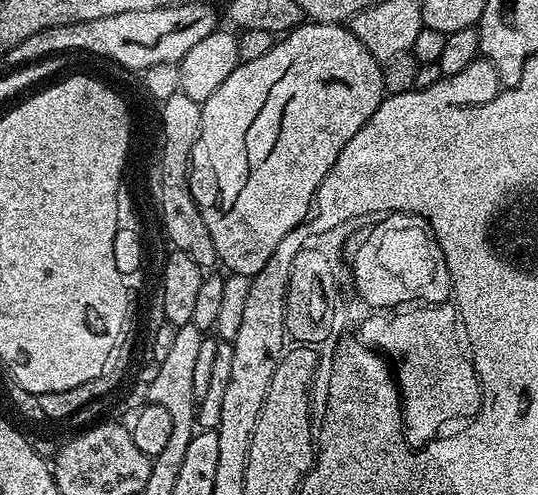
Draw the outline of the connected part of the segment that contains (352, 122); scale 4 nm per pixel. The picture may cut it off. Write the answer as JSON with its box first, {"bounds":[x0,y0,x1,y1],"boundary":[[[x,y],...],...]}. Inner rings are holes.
{"bounds":[200,22,383,277],"boundary":[[[303,22],[293,31],[285,32],[275,42],[274,47],[268,49],[268,53],[264,53],[264,57],[256,57],[256,61],[247,63],[239,62],[238,67],[232,69],[228,81],[224,81],[224,85],[220,85],[220,89],[216,89],[216,93],[212,93],[212,97],[208,97],[208,101],[202,104],[202,138],[200,140],[201,150],[206,150],[206,155],[210,158],[210,167],[218,178],[218,191],[222,194],[222,200],[218,203],[218,212],[215,213],[214,219],[213,215],[207,218],[206,224],[208,233],[212,233],[212,245],[216,245],[218,263],[226,266],[229,274],[252,277],[260,273],[260,269],[264,269],[268,257],[276,253],[276,245],[280,245],[280,241],[284,241],[284,237],[288,237],[292,229],[296,229],[306,221],[308,209],[314,206],[316,189],[320,189],[320,181],[328,177],[344,145],[348,145],[348,141],[352,141],[352,137],[360,133],[368,117],[372,117],[372,113],[376,113],[376,109],[382,104],[383,98],[382,69],[379,60],[374,59],[372,53],[368,53],[368,49],[364,49],[364,45],[351,33],[349,26],[336,23]]]}

